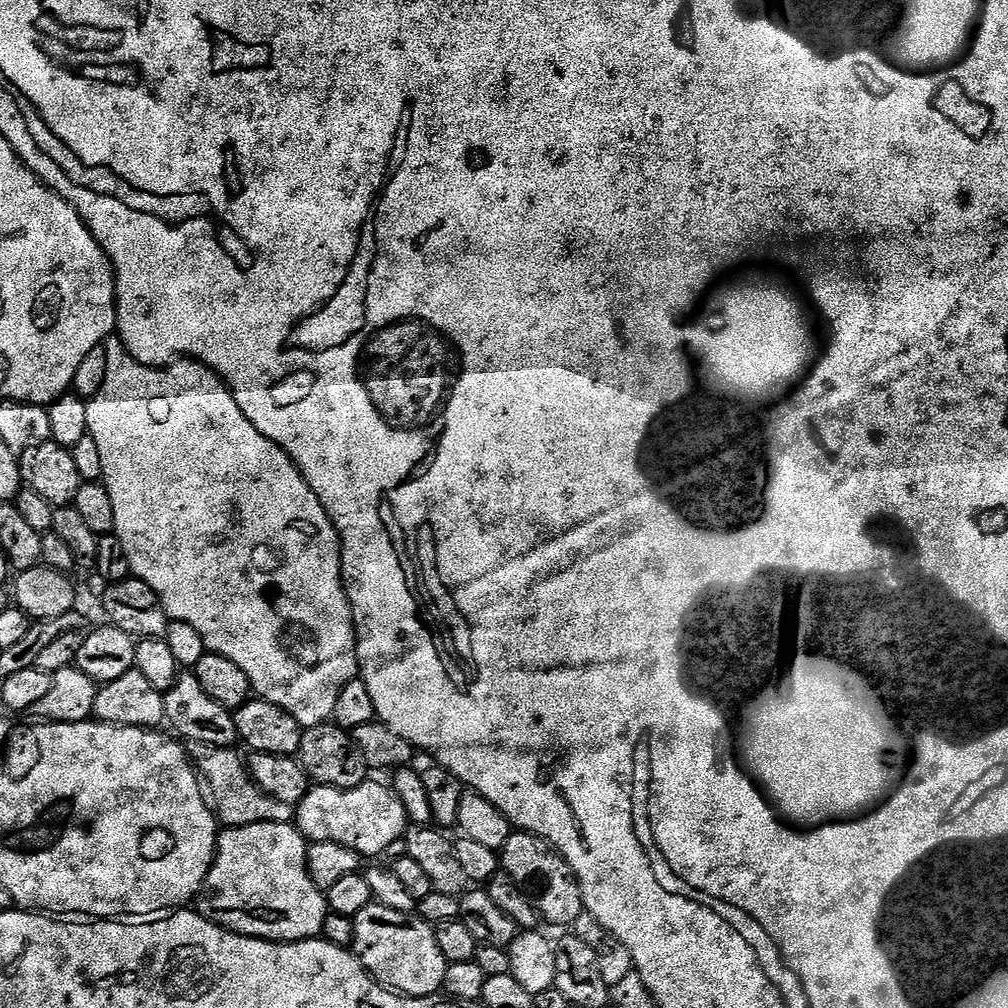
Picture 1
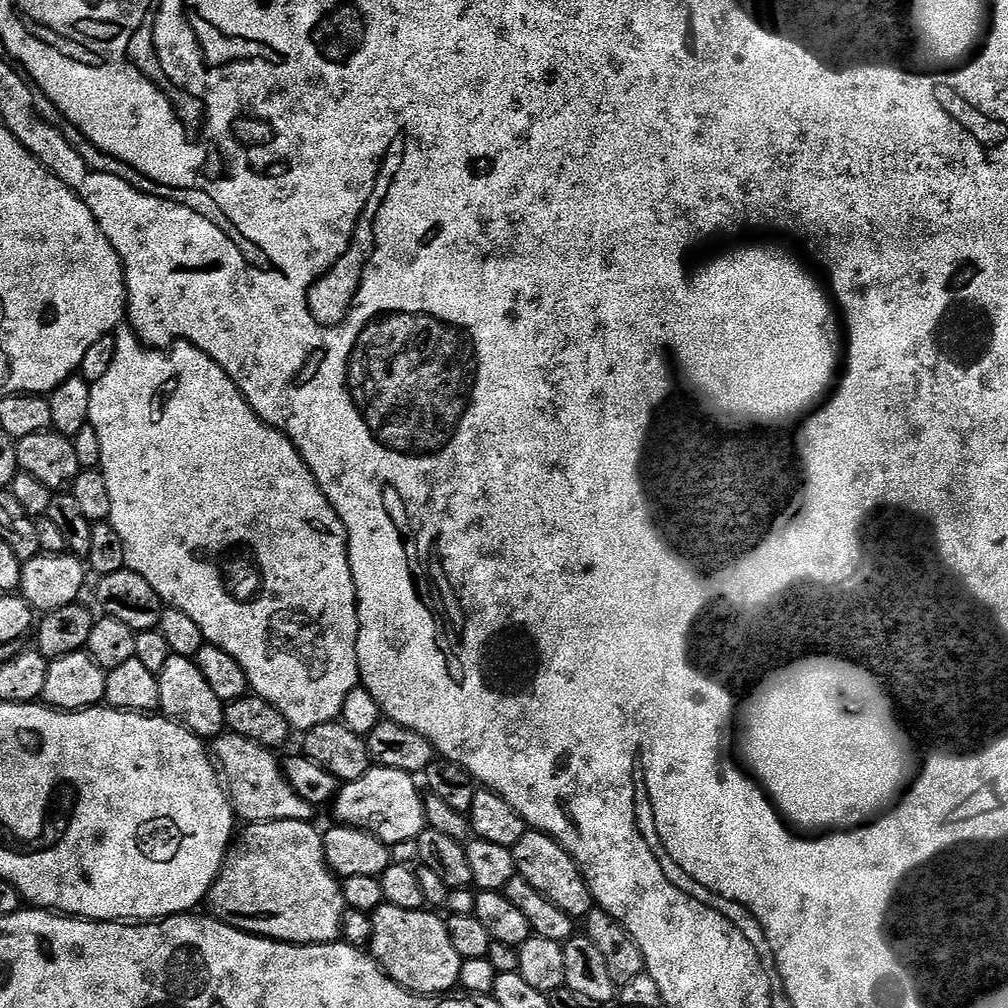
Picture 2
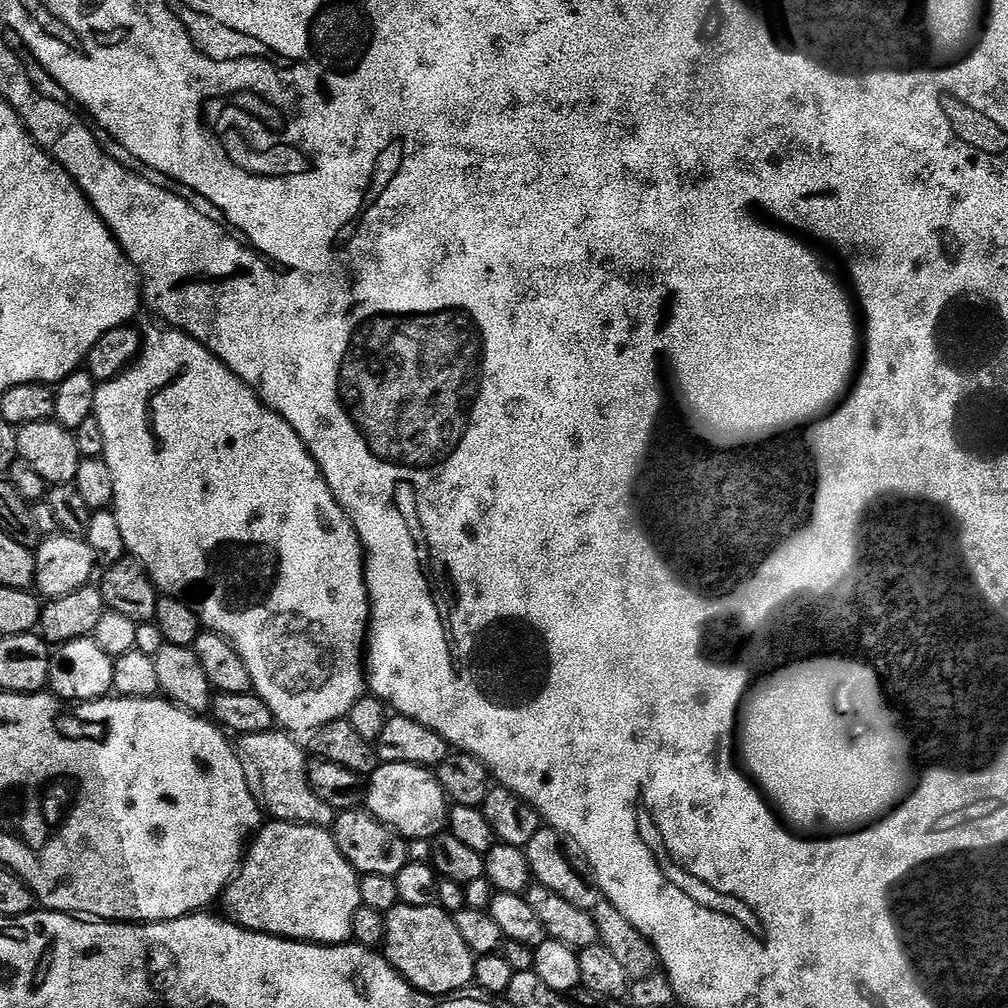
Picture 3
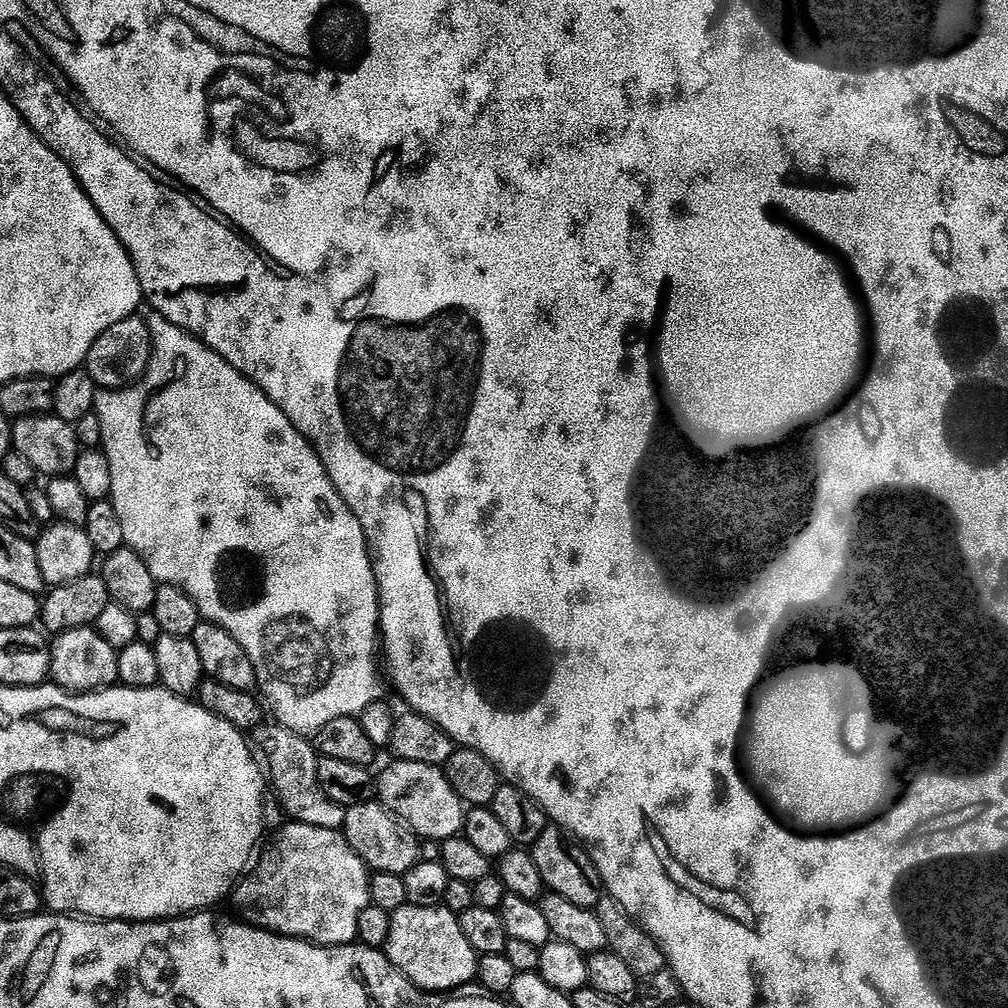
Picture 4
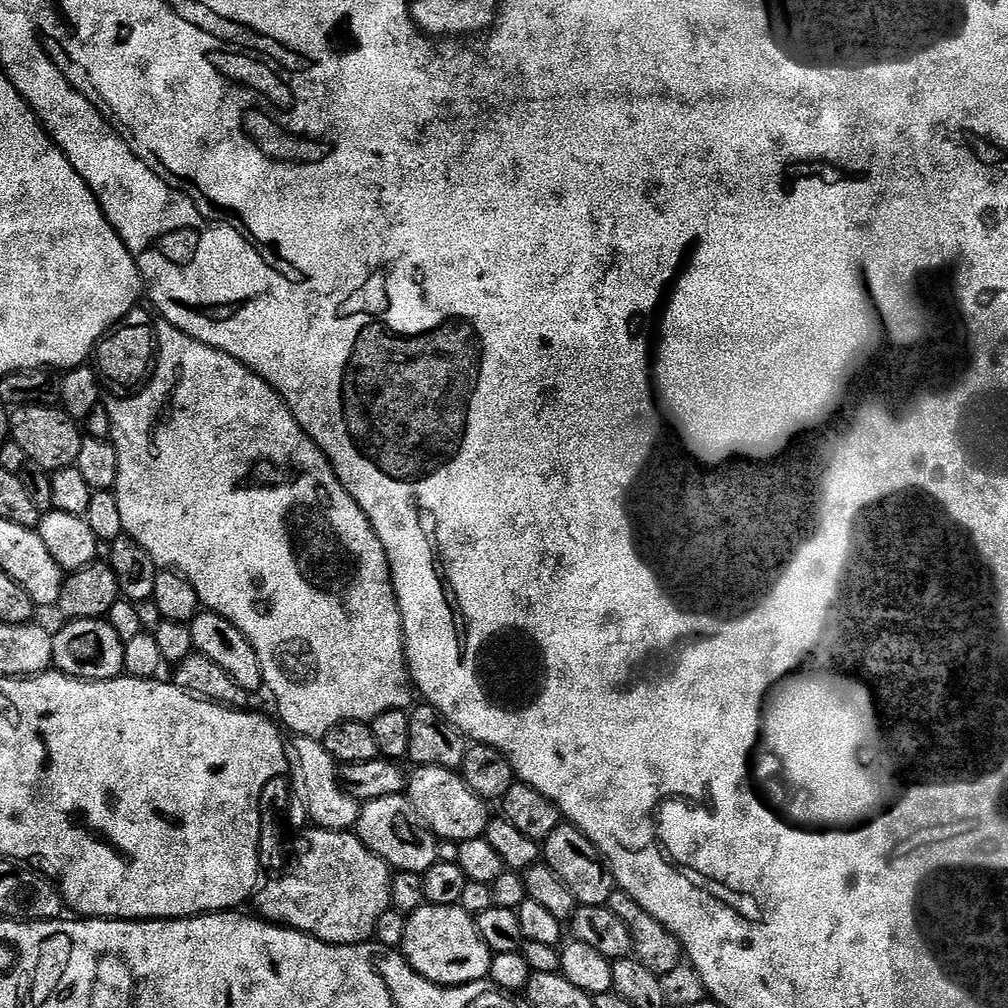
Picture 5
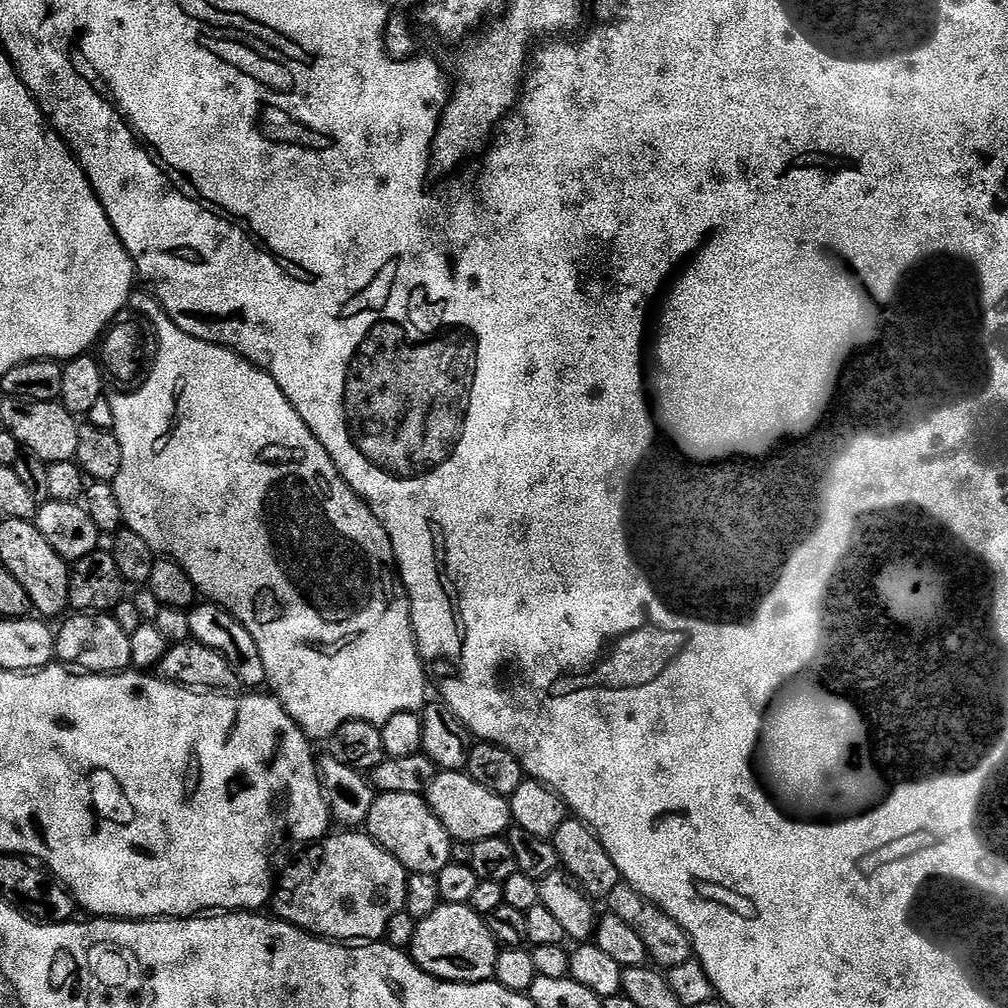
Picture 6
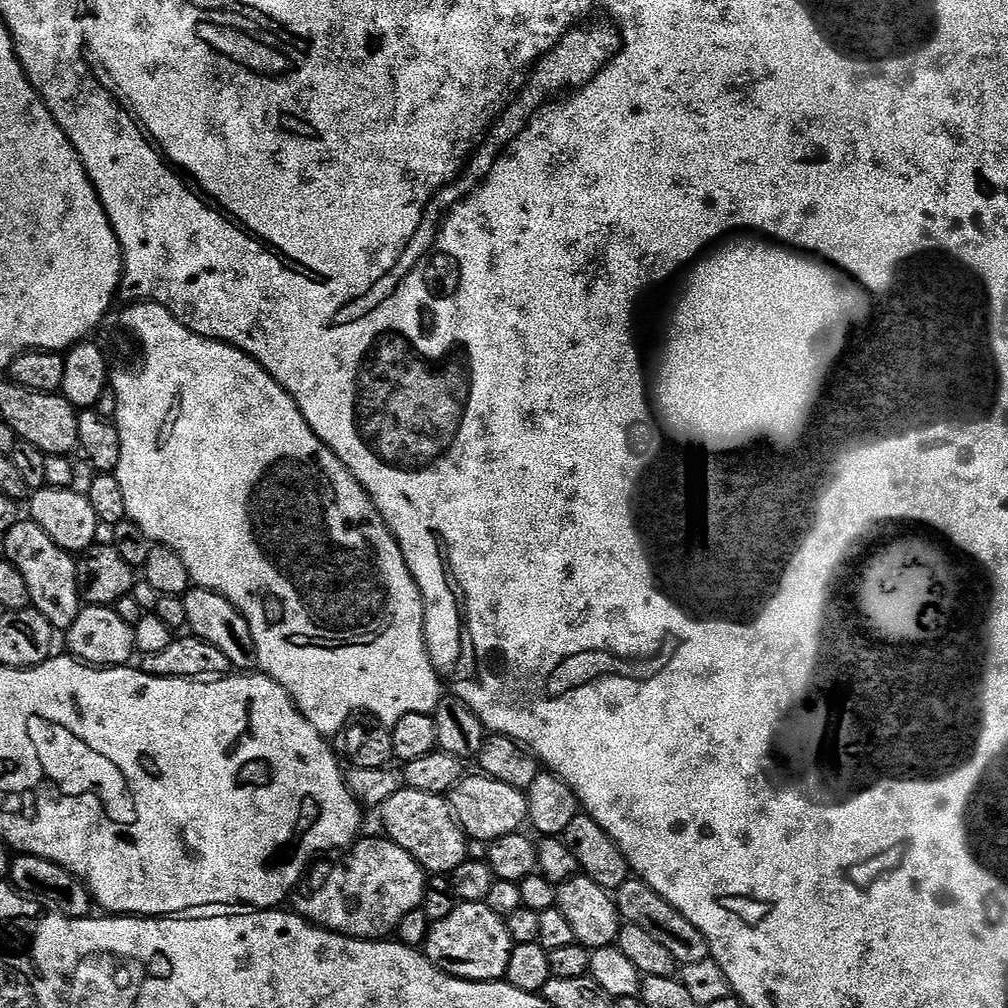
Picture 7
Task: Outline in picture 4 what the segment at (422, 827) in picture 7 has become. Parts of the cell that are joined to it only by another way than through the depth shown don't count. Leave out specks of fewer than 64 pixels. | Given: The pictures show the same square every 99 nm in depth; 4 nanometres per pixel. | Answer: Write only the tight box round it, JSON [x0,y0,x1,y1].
[342,799,422,876]

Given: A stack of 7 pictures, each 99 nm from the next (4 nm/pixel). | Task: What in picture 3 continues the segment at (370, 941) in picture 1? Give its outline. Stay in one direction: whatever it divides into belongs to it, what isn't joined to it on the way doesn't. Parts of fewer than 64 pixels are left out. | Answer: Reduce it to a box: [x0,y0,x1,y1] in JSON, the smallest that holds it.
[383,903,476,998]

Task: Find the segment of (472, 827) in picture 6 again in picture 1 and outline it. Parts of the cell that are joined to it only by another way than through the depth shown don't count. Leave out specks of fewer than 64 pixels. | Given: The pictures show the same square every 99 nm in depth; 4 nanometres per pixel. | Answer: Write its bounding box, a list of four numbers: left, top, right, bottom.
[294,778,409,858]

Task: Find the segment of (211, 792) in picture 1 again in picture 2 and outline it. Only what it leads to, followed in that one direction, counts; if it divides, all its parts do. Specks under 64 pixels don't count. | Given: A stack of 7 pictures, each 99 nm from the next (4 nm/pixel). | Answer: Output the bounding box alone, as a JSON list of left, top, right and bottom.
[210,730,313,824]

